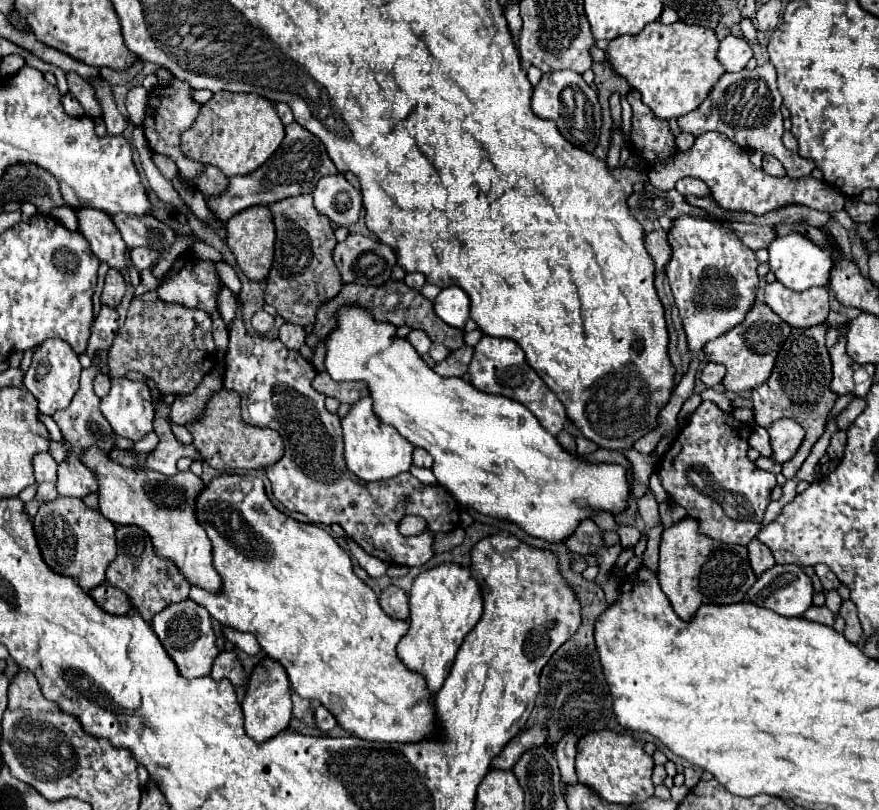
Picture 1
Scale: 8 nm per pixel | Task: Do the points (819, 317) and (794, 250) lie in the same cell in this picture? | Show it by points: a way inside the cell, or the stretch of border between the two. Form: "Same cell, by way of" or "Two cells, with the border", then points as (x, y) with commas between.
Two cells, with the border (776, 280), (785, 285), (787, 289), (798, 292), (807, 291), (807, 289), (812, 289), (813, 287), (826, 287)

